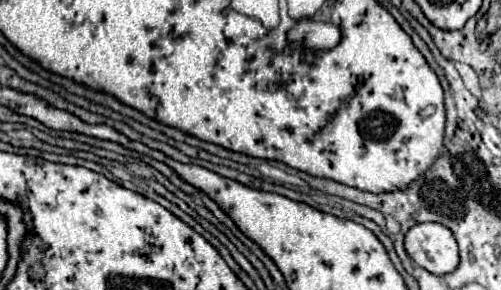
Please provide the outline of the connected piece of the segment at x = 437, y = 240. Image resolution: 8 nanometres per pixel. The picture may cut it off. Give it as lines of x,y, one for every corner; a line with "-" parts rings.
436,222
416,224
406,232
408,256
432,274
448,274
458,266
458,246
452,232

